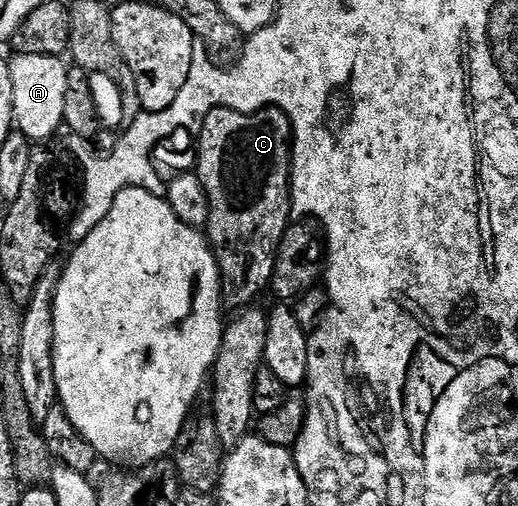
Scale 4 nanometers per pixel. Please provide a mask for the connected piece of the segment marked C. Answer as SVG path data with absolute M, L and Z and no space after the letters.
M216 106L205 116L203 127L197 132L199 144L199 161L197 163L197 173L205 192L209 196L209 220L205 227L205 237L211 244L211 251L215 254L215 262L219 266L219 277L221 279L221 293L228 307L246 308L256 301L262 290L266 291L271 285L273 268L275 267L275 254L279 250L279 245L283 239L283 234L287 231L291 216L291 122L283 110L268 108L259 110L255 114L246 114L230 110L224 106Z

